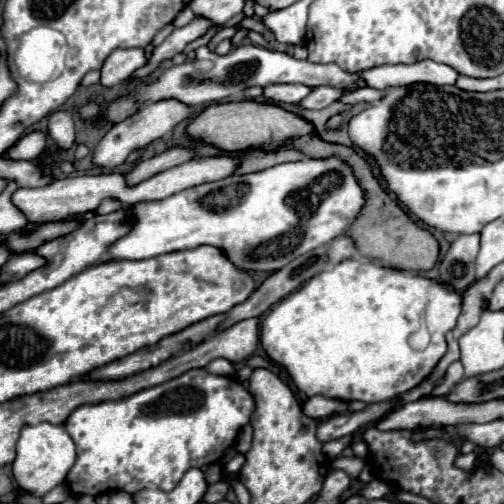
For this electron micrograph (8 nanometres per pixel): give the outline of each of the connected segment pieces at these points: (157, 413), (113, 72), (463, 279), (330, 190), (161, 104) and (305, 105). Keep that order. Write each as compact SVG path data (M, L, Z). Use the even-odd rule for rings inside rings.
M190 369L162 385L138 391L124 399L102 401L78 407L64 423L68 435L76 443L78 459L66 481L76 495L100 495L108 491L138 493L142 489L170 491L192 467L218 461L226 447L232 447L238 431L248 423L254 399L233 377L218 376L206 369Z
M116 49L112 51L102 69L100 69L100 85L102 87L114 87L122 83L126 77L132 75L138 67L146 65L146 53L144 49Z
M460 235L448 249L446 257L440 263L440 279L446 281L452 289L464 291L476 281L474 261L480 249L478 235Z
M340 157L326 159L300 159L294 163L274 165L264 171L248 173L248 175L232 175L222 181L198 185L194 189L186 189L176 193L174 197L166 197L162 201L138 203L132 207L132 229L130 233L116 241L110 247L110 255L114 259L150 259L164 253L194 249L198 245L214 245L220 247L226 257L246 271L276 271L328 241L346 233L346 229L356 221L364 207L364 191L354 175L352 167Z
M162 99L156 103L148 103L146 107L142 107L136 115L116 123L98 143L96 153L94 153L94 163L100 167L116 167L120 163L126 161L126 157L140 147L146 147L148 143L152 143L154 139L164 137L166 133L170 133L178 123L182 123L184 119L188 119L192 115L192 107L178 101L178 99Z
M314 87L308 97L304 97L298 105L302 109L324 109L330 103L334 103L342 95L342 89L334 87Z

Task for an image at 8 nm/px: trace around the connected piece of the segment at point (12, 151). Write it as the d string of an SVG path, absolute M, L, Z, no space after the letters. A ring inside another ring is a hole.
M48 131L26 133L12 147L8 147L2 157L10 161L32 161L44 151L46 141L48 141Z

